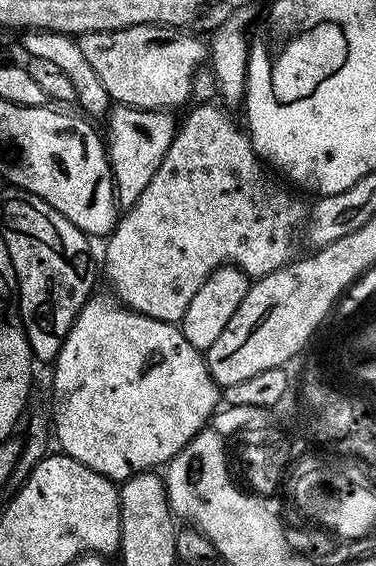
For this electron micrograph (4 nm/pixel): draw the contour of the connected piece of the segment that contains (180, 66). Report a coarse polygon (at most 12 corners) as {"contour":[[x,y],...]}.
{"contour":[[158,23],[78,36],[116,104],[175,109],[205,43]]}

